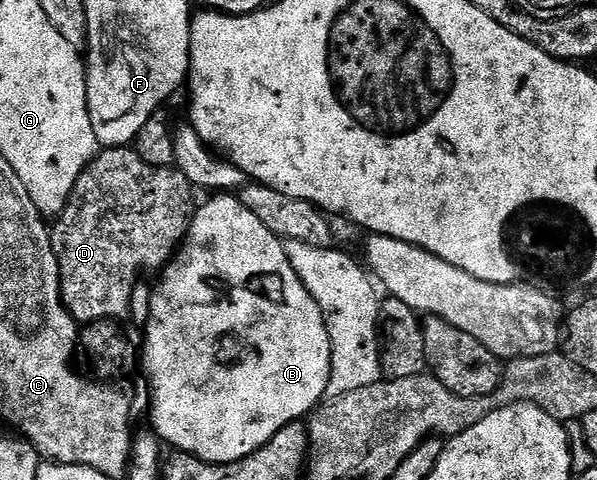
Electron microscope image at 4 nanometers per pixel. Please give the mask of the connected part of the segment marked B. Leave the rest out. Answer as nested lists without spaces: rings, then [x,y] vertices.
[[[218,193],[206,204],[199,206],[190,222],[190,231],[182,240],[181,247],[174,253],[174,258],[166,264],[161,272],[158,287],[153,288],[151,322],[144,328],[146,334],[146,351],[144,347],[144,367],[150,378],[150,419],[152,430],[163,444],[170,443],[179,452],[195,455],[206,463],[235,463],[238,459],[248,457],[260,450],[264,444],[280,429],[289,423],[305,420],[327,398],[328,377],[332,369],[332,345],[328,337],[328,329],[324,325],[324,317],[320,313],[320,305],[312,301],[312,293],[304,289],[300,277],[296,277],[296,269],[288,261],[282,248],[283,240],[268,229],[264,229],[264,221],[243,205],[241,198],[230,193]]]

